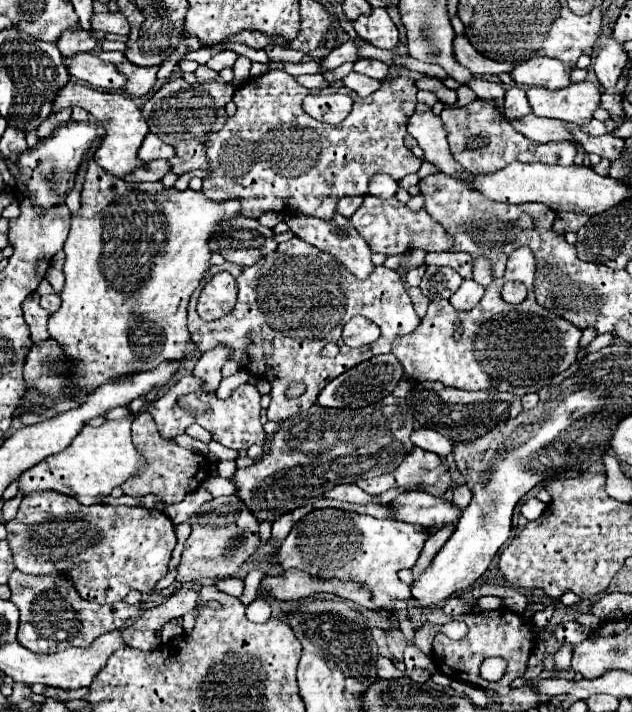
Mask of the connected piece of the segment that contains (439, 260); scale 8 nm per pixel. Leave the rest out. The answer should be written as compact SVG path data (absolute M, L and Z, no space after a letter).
M428 252L426 264L450 266L462 278L472 278L472 256L466 252Z

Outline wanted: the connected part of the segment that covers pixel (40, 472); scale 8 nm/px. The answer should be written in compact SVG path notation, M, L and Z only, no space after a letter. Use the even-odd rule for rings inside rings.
M132 416L118 420L118 422L106 422L100 428L86 426L80 430L80 434L74 438L74 442L58 454L52 454L26 470L18 482L20 490L24 494L40 492L40 490L56 490L68 496L74 496L82 504L94 504L100 502L96 496L108 496L116 486L120 486L124 480L140 472L144 468L144 456L136 452L136 446L132 444L130 434Z

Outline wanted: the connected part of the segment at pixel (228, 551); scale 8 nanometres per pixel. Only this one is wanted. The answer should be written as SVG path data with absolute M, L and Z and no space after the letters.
M232 494L224 496L224 532L200 532L194 528L190 538L184 544L182 560L178 566L178 582L192 582L198 578L224 578L234 576L242 562L246 562L256 548L260 546L258 540L258 520L244 508L244 502Z

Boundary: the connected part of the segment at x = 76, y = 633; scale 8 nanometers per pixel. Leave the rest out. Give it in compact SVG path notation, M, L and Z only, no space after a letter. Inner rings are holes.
M14 570L8 580L8 586L12 590L10 600L20 610L18 642L36 654L52 654L70 646L86 648L100 634L116 630L128 620L134 620L142 614L140 604L126 604L124 600L114 602L112 606L100 606L96 602L84 600L76 592L76 588L72 588L72 580L68 580L68 570L48 576L30 576L20 570ZM48 590L56 590L64 602L48 602Z

